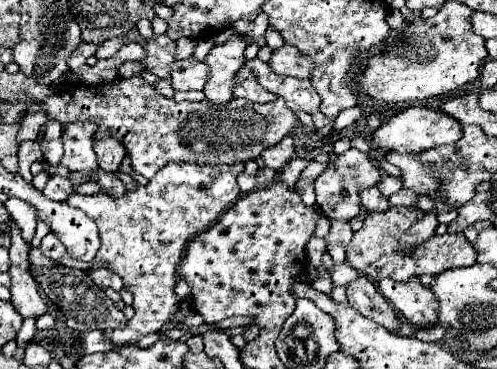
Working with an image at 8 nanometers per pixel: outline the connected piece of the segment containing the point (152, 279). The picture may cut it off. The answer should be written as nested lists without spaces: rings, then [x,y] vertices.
[[[168,162],[158,174],[136,190],[128,190],[122,198],[114,200],[108,194],[82,196],[72,194],[66,202],[68,206],[80,208],[98,224],[102,246],[96,260],[110,262],[110,268],[124,280],[134,296],[136,314],[124,330],[106,332],[106,340],[124,346],[136,344],[140,338],[160,332],[160,328],[172,320],[178,312],[180,298],[174,292],[180,278],[180,264],[190,240],[198,230],[206,230],[220,214],[224,214],[238,198],[238,174],[244,164],[188,164],[188,162]]]

